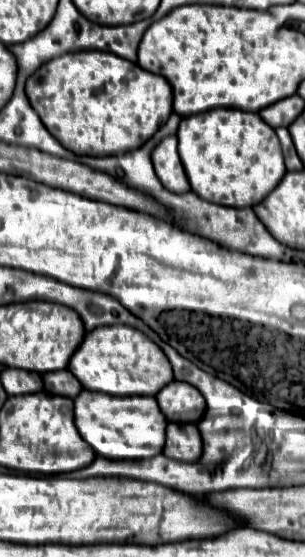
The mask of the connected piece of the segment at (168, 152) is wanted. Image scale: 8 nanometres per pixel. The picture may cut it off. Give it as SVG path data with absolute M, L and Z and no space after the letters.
M169 134L165 136L151 154L155 174L163 182L163 186L171 192L183 192L189 190L189 180L185 176L183 164L177 154L177 136Z

